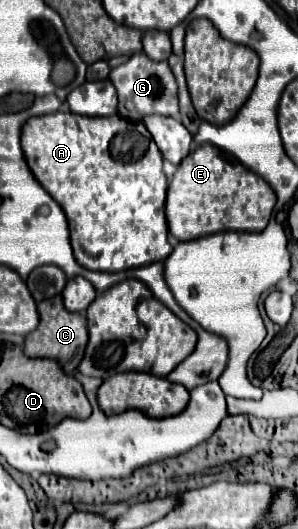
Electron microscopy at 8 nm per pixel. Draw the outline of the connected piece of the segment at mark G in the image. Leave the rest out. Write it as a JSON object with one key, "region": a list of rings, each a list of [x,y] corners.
{"region":[[[137,52],[129,58],[129,62],[117,66],[111,70],[109,80],[113,82],[119,106],[117,114],[125,120],[141,120],[149,114],[161,114],[161,116],[173,116],[179,118],[179,106],[177,106],[177,84],[173,78],[173,72],[169,70],[167,62],[153,62],[143,52]]]}

